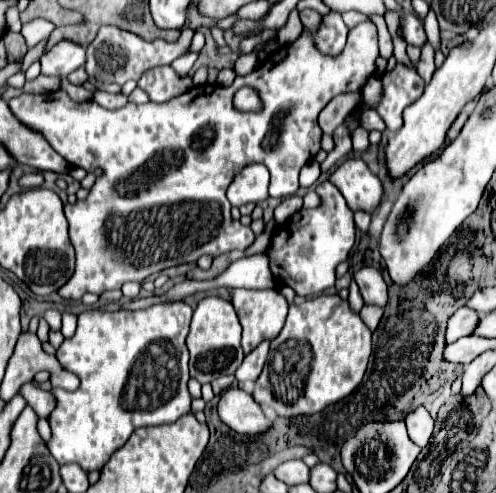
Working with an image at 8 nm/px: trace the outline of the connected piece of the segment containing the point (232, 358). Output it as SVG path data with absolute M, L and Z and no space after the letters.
M208 296L200 300L192 316L190 334L186 338L190 352L190 376L196 378L200 384L204 384L212 382L222 374L234 374L244 358L241 333L242 327L238 322L238 316L228 300L222 300L218 296Z

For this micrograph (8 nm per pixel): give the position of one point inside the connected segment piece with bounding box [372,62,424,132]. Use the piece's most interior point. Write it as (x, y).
(400, 87)

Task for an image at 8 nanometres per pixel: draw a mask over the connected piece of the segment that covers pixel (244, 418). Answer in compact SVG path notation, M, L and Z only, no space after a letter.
M228 388L220 394L218 402L220 420L240 434L258 434L270 428L270 420L264 416L262 408L256 404L252 394L242 388Z

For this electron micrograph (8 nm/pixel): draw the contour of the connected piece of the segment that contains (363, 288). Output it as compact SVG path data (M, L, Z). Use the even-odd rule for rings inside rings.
M366 266L366 268L358 270L354 274L354 280L356 280L358 288L360 288L360 294L362 294L364 302L386 306L386 302L388 302L388 286L386 286L386 282L382 280L382 274L376 268Z

